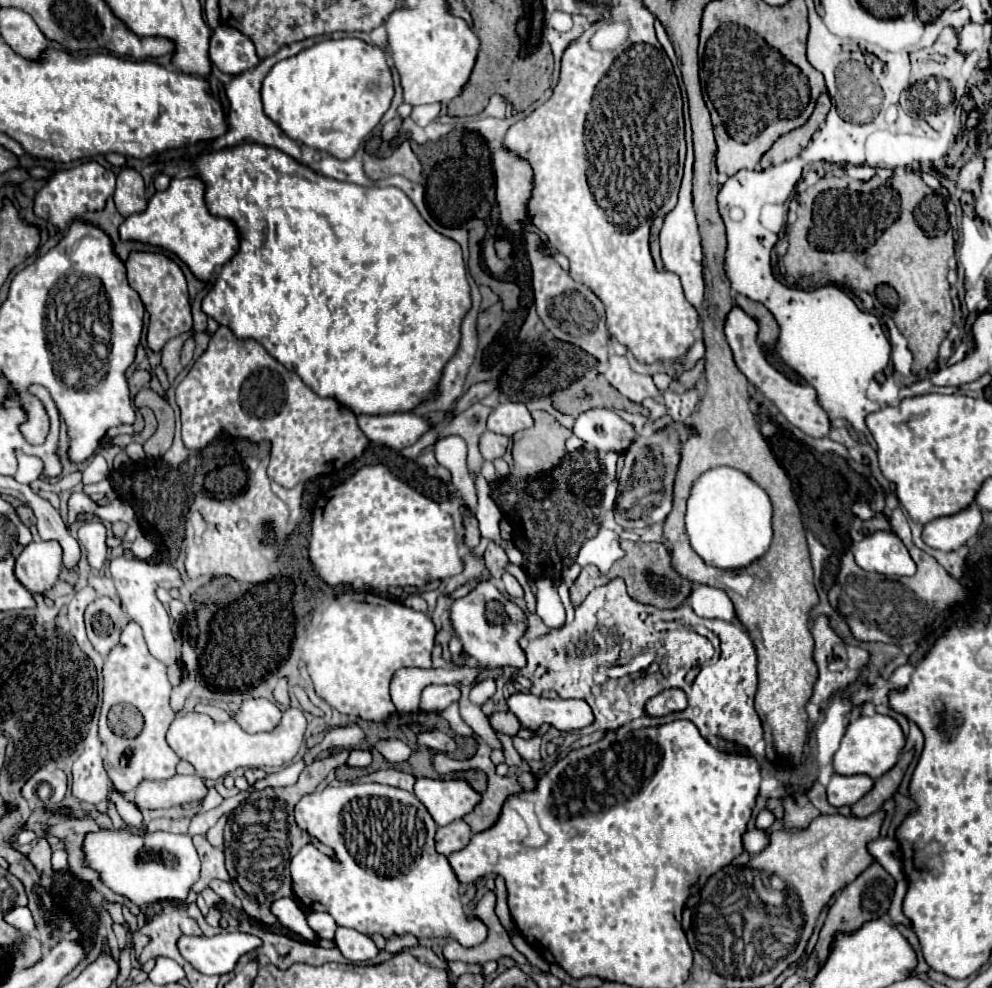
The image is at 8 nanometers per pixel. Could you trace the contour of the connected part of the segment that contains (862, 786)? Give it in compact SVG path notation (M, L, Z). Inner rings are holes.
M835 774L831 784L827 786L827 800L831 806L853 806L859 798L863 798L873 786L873 780L867 774L841 776Z

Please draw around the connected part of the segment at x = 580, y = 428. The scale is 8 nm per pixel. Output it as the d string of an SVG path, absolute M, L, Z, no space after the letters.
M607 408L583 412L577 418L573 432L583 440L584 448L593 452L603 450L615 454L625 454L639 436L633 424Z

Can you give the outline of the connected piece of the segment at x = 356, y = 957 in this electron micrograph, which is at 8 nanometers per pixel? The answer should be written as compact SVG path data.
M339 928L335 934L335 944L351 962L369 962L379 954L379 948L369 936L351 928Z

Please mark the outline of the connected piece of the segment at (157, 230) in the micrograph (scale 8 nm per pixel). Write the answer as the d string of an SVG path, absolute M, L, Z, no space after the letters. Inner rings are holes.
M173 178L169 188L165 192L157 192L143 212L131 214L119 226L121 240L141 242L169 250L189 266L197 280L211 282L217 270L225 266L239 250L239 232L235 224L227 218L217 218L209 214L203 192L205 184L199 178Z

